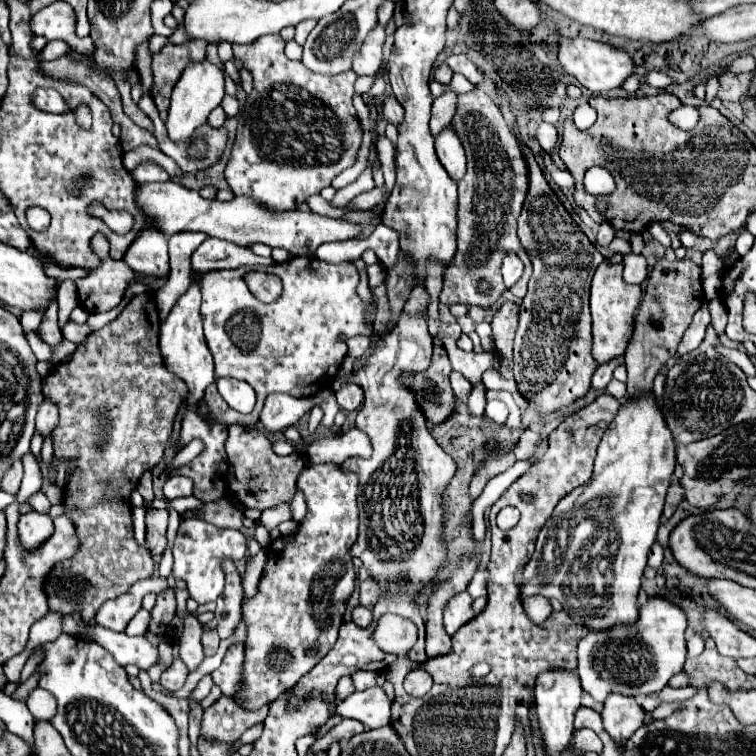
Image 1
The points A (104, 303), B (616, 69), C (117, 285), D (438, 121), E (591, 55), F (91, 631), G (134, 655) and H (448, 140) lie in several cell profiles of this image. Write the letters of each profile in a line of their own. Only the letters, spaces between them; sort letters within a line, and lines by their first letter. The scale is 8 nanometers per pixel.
A C
B E
D
F G
H

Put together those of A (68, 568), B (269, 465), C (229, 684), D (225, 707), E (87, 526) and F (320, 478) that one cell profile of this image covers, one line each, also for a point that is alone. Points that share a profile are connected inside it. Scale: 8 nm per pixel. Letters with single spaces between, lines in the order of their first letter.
A E
B
C
D
F

